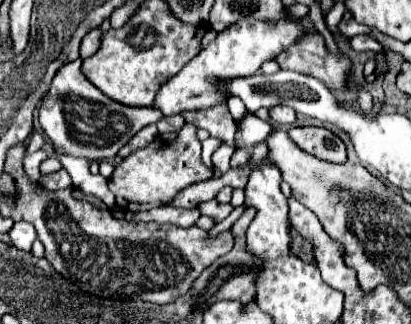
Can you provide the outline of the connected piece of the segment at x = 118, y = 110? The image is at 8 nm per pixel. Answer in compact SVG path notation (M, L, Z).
M76 59L54 75L50 93L42 99L40 105L40 125L46 129L46 135L60 155L84 157L88 161L100 161L116 157L120 147L136 135L148 123L156 123L162 119L160 111L152 111L152 107L124 107L108 99L102 91L92 87L80 71L82 59Z

